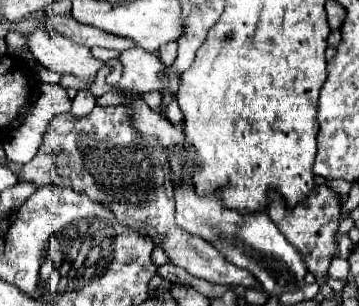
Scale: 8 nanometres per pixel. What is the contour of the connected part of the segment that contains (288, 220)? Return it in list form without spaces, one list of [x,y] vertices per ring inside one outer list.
[[[316,185],[310,197],[304,203],[300,203],[300,207],[294,207],[292,211],[284,211],[284,203],[280,203],[280,197],[272,195],[272,211],[268,211],[268,217],[276,223],[276,227],[280,227],[284,237],[298,249],[308,271],[316,277],[316,283],[324,285],[328,281],[328,267],[338,244],[336,229],[342,217],[338,195],[324,185]]]

